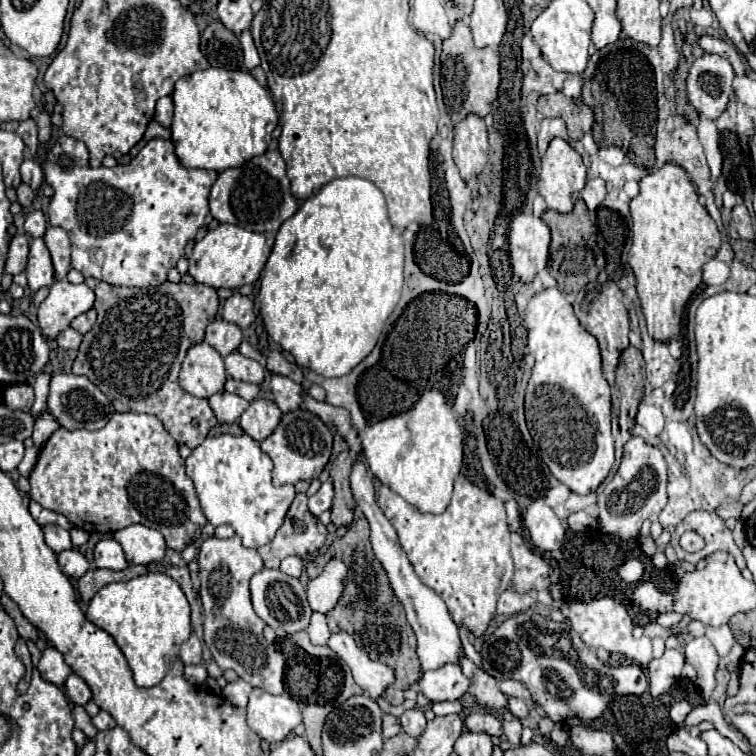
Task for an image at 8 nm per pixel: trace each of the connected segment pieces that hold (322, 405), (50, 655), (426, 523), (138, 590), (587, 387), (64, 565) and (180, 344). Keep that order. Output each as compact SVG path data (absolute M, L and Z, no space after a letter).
M305 396L305 408L307 408L309 412L317 414L323 422L335 426L335 428L341 432L341 436L347 440L347 444L349 444L351 450L355 450L357 454L361 452L361 448L359 448L359 438L357 438L357 432L353 430L351 422L349 422L349 412L347 412L347 410L335 408L335 406L331 406L331 404L327 404L327 402L317 402L317 400L313 400L311 396Z
M47 648L39 660L39 672L41 672L41 678L55 684L55 686L63 686L67 676L71 674L71 668L69 664L63 660L63 654L55 648Z
M459 476L455 480L451 504L439 516L417 512L387 486L379 488L377 502L387 520L397 530L401 548L405 550L421 582L443 598L457 626L471 630L475 636L481 636L495 616L495 606L503 592L503 572L505 588L511 586L515 574L509 552L511 534L503 500L471 484L465 476Z
M147 572L129 582L113 582L101 588L89 602L87 618L113 636L127 658L133 680L141 688L157 686L173 662L179 646L191 634L189 602L179 584L161 572Z
M547 288L535 294L525 310L525 328L529 330L527 346L535 358L533 374L529 378L525 404L533 412L529 416L529 430L539 446L543 462L551 474L575 494L589 494L607 478L613 468L613 436L611 436L611 388L601 372L601 356L597 340L579 324L573 306L559 288Z
M65 550L57 556L59 560L59 568L63 570L63 574L67 574L69 578L81 578L87 570L89 570L89 564L85 560L85 556L79 552L79 550Z
M87 278L85 284L97 296L97 322L83 336L73 374L87 376L97 384L117 412L155 414L177 444L197 448L217 424L217 418L205 398L187 394L179 386L179 368L187 350L203 340L207 324L219 310L217 290L185 282L125 288Z

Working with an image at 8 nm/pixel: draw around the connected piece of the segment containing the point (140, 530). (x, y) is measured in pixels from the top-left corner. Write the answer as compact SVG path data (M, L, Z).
M131 524L123 530L117 530L113 538L123 546L129 564L145 566L151 562L161 562L167 552L167 544L161 532L141 524Z

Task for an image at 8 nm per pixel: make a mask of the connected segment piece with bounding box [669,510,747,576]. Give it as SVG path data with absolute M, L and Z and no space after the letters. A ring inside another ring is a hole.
M695 510L695 512L691 512L691 514L673 530L669 544L673 546L673 550L677 552L677 556L679 556L681 560L691 562L691 564L697 564L699 560L703 560L705 556L709 556L709 554L713 554L713 552L725 550L725 552L729 552L729 554L735 558L737 566L739 566L741 572L747 576L745 560L743 560L741 550L739 550L739 548L735 546L735 542L733 542L733 534L731 534L731 530L725 526L725 522L723 522L715 512L707 512L707 510ZM687 530L695 530L697 534L703 536L705 548L703 548L701 552L689 554L689 552L681 550L679 538L681 538L681 534L687 532Z

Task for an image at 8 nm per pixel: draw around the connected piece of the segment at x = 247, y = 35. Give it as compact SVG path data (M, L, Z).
M249 29L243 31L243 33L239 37L242 51L243 51L243 66L247 70L251 70L260 65L260 57L258 50L254 44L253 38L251 36L251 32Z

